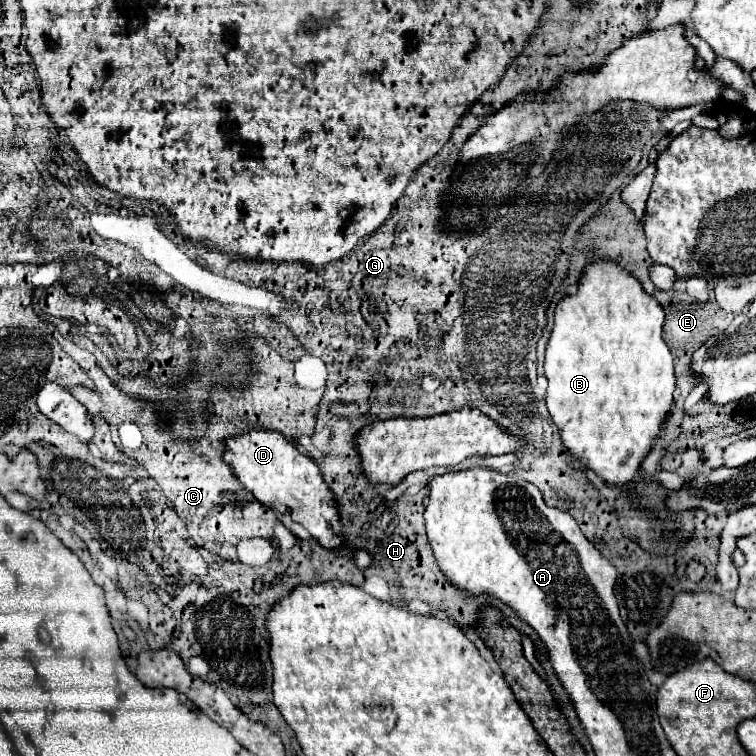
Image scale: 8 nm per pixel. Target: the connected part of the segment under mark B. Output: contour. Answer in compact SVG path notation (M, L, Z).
M599 258L583 268L577 280L577 292L559 300L555 324L545 346L543 368L549 380L547 410L561 432L567 452L583 468L621 488L639 476L651 438L659 432L673 406L675 372L673 356L661 336L663 320L665 312L661 304L643 290L641 282L629 270L611 258Z

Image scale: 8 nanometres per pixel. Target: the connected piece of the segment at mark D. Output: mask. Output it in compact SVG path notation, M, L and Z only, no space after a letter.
M249 428L245 434L233 434L223 440L223 460L233 476L251 492L259 502L273 506L281 514L289 514L295 522L305 526L313 538L325 548L337 548L341 538L337 506L331 490L321 478L317 464L299 454L299 450L281 434L269 428Z

